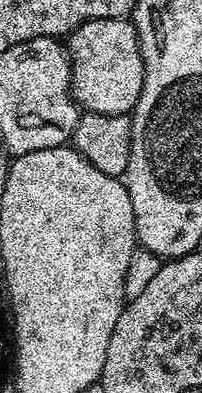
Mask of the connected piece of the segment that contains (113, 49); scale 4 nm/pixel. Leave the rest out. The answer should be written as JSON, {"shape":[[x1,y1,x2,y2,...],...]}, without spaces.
{"shape":[[129,18,93,19,81,23,68,36,70,56,70,93,83,112,105,115,130,115,136,101,140,101,140,89,144,89,144,57,140,53,140,41]]}

